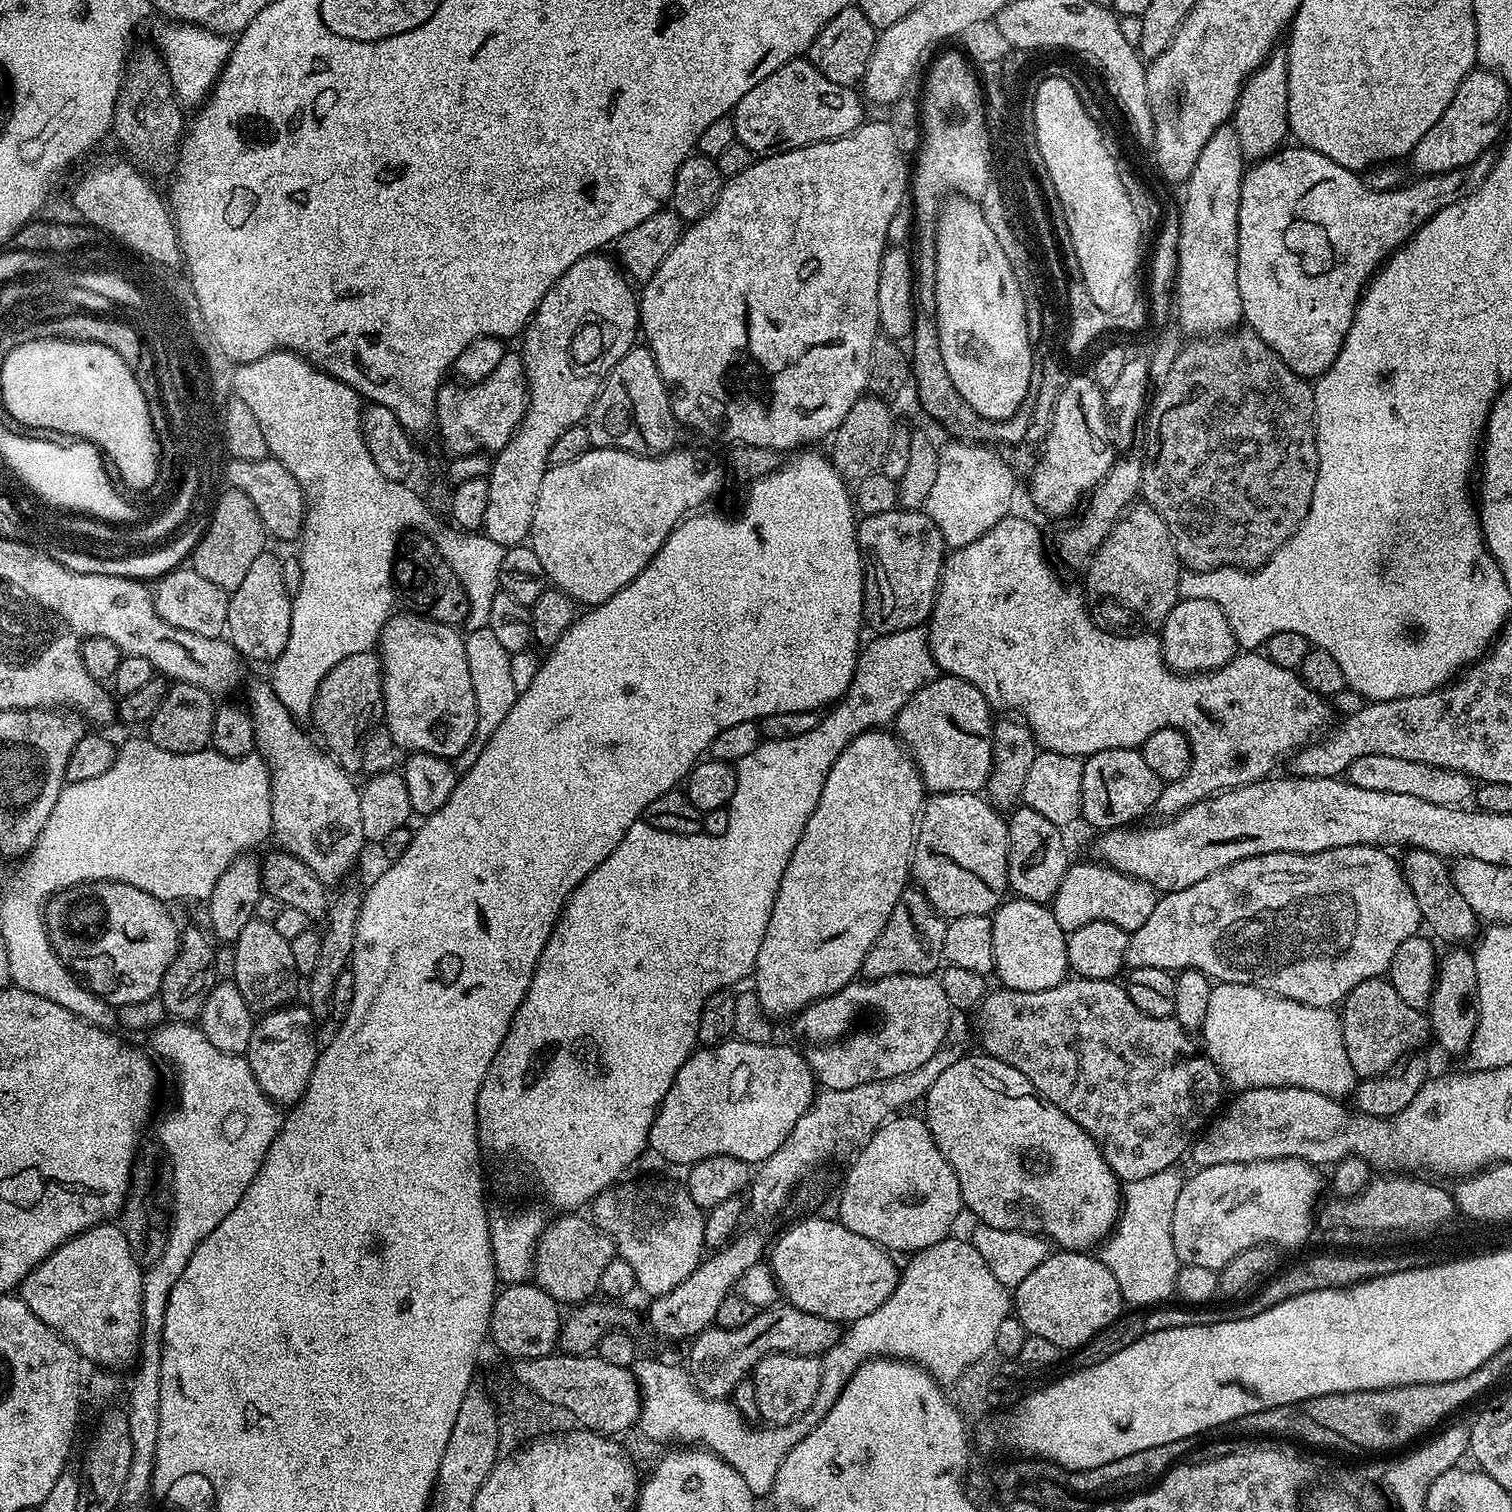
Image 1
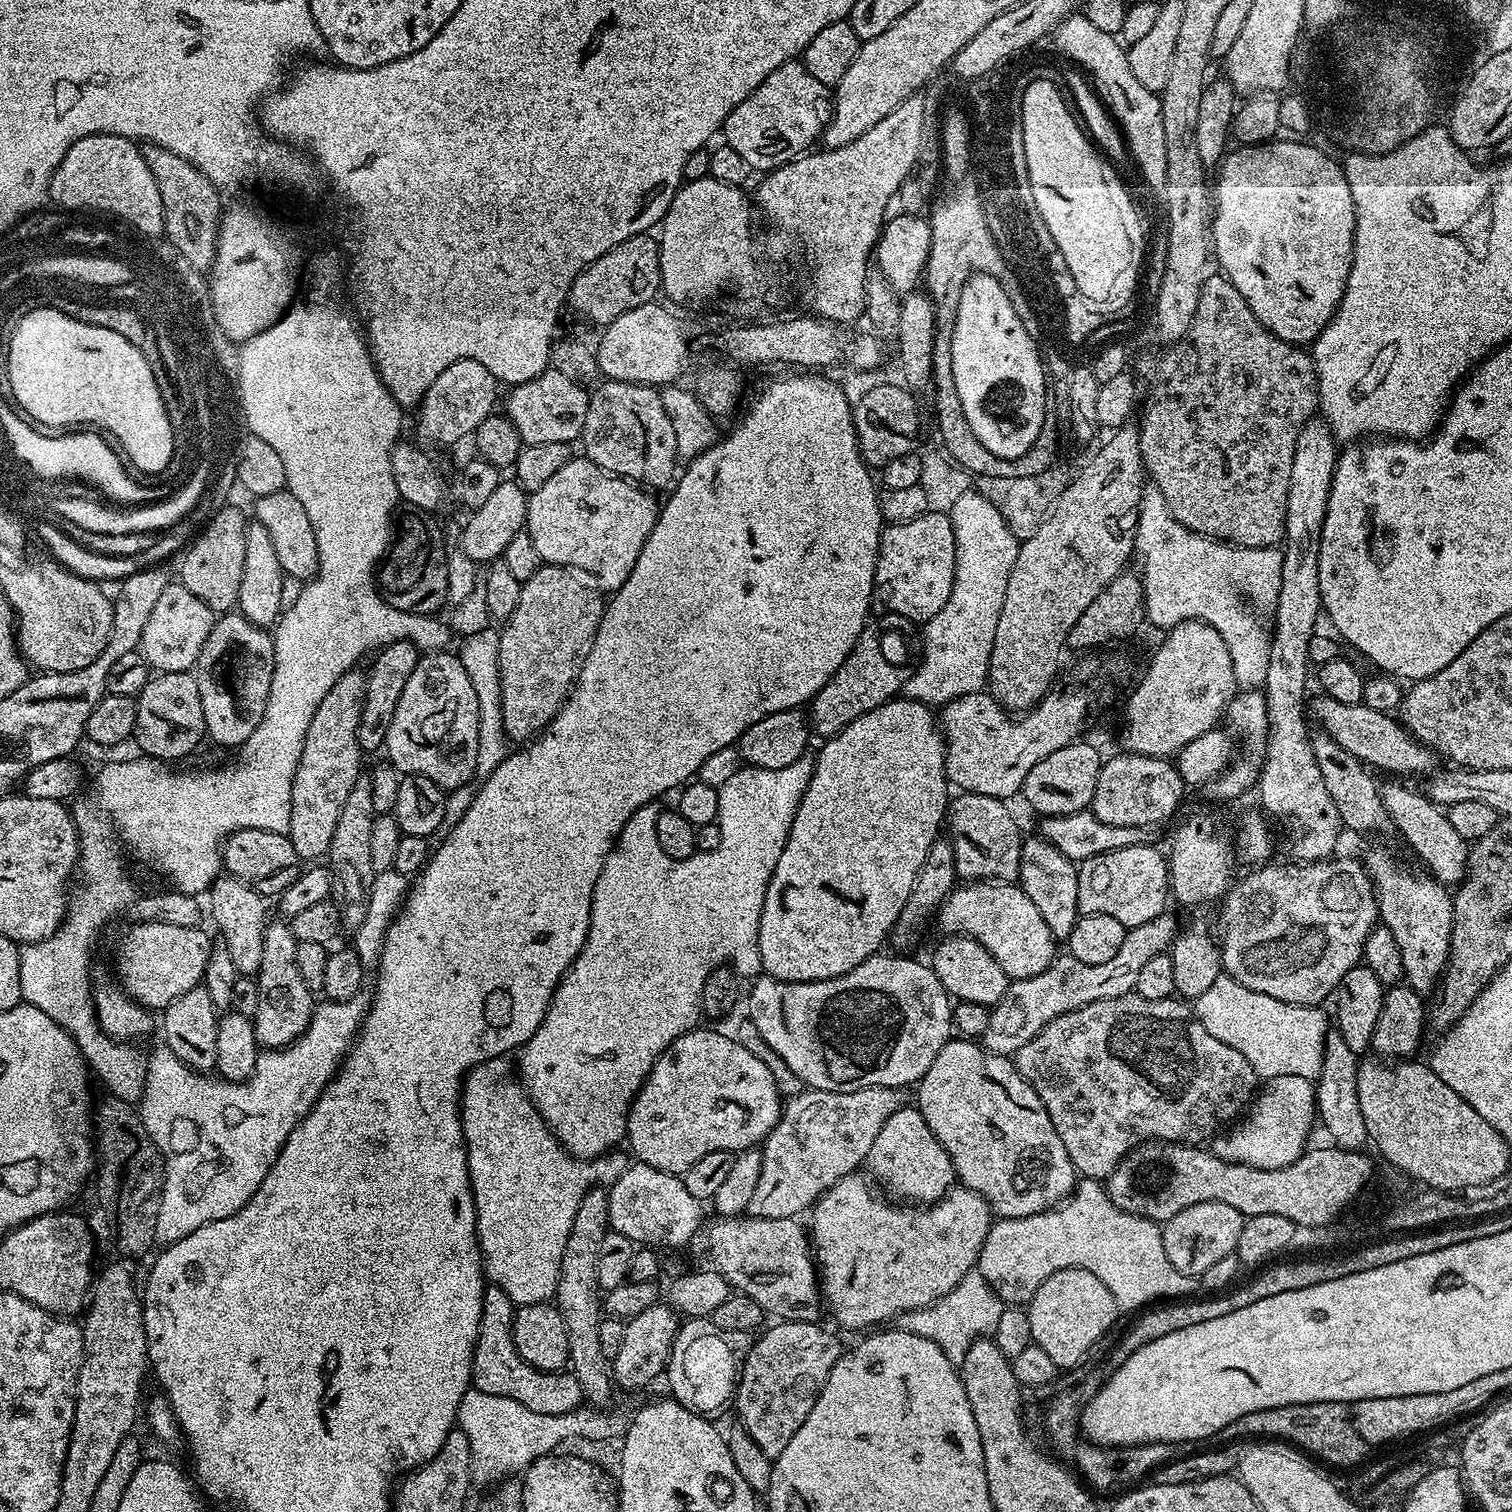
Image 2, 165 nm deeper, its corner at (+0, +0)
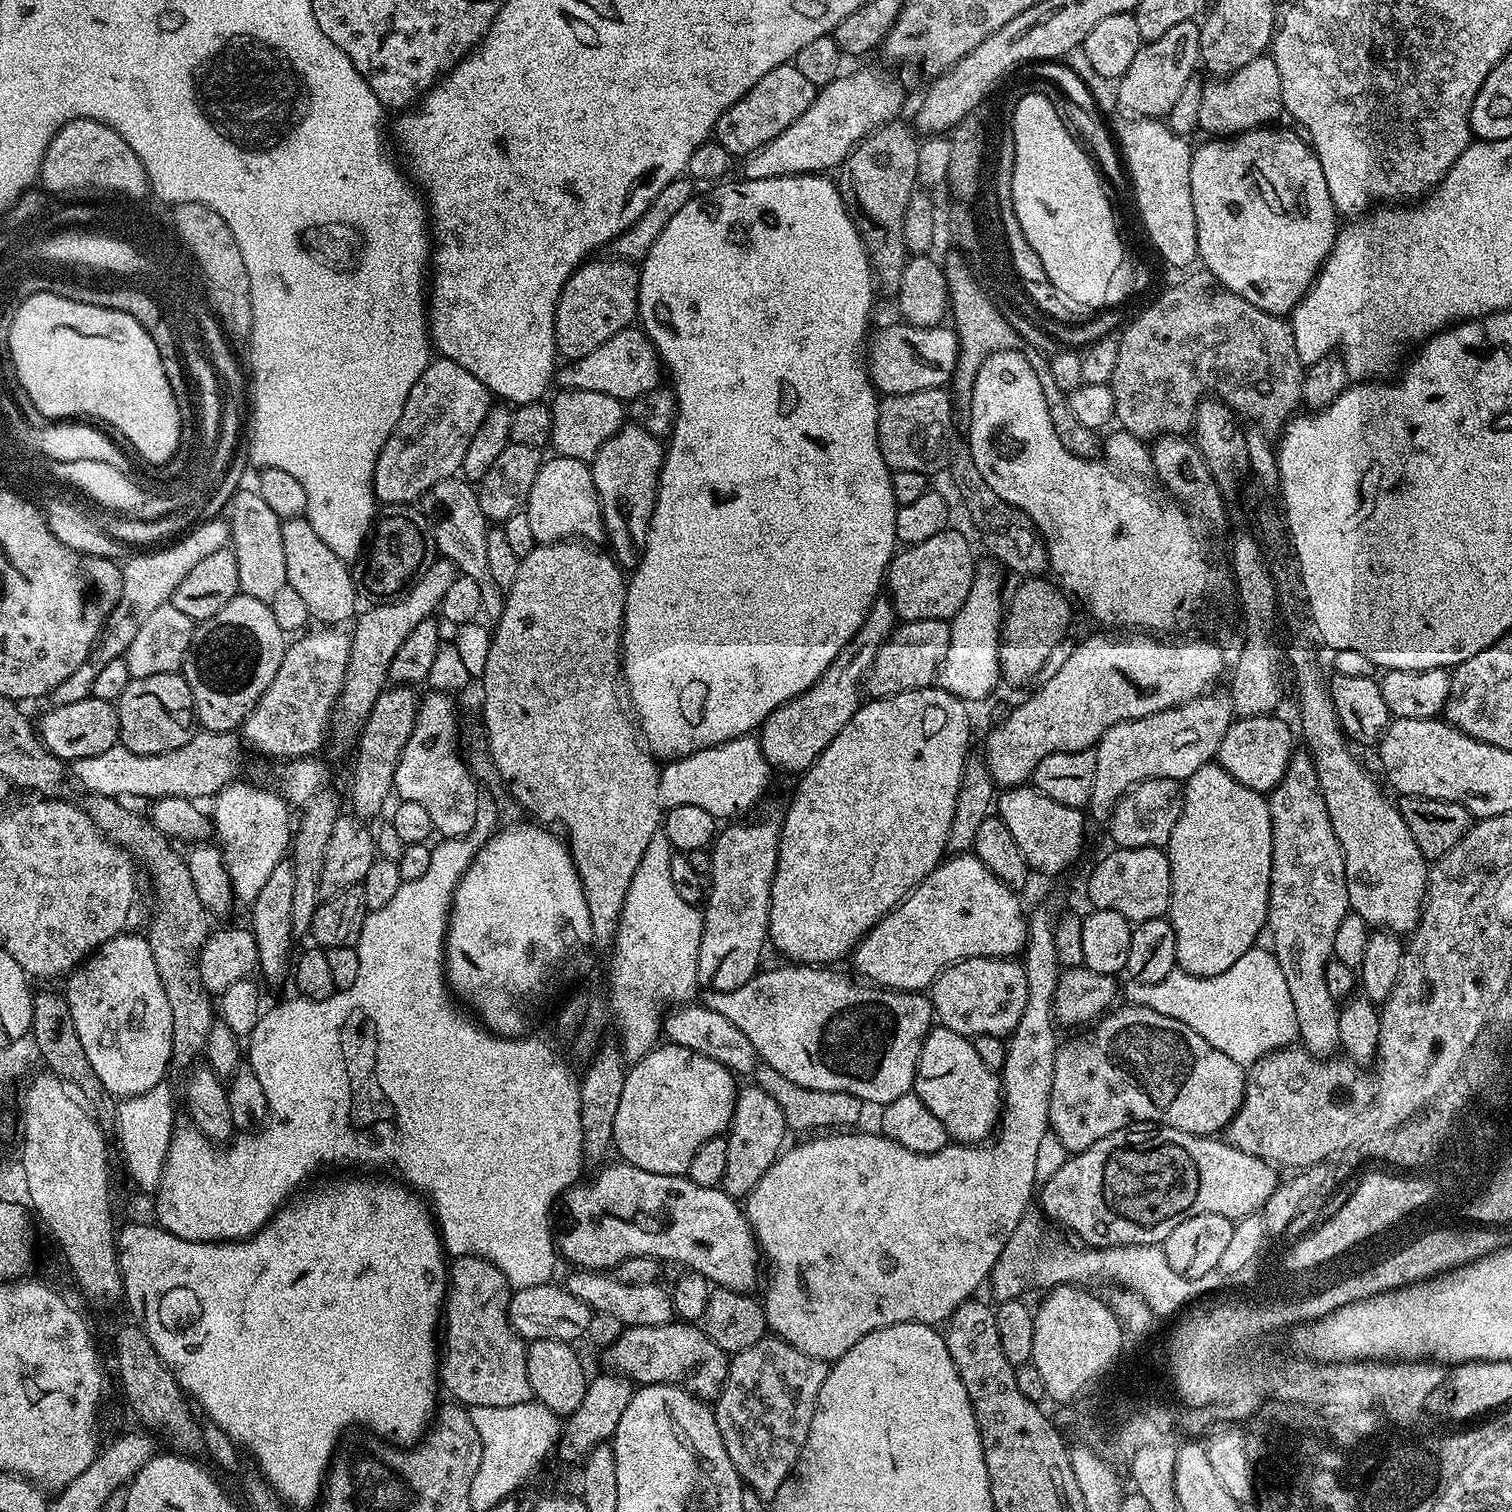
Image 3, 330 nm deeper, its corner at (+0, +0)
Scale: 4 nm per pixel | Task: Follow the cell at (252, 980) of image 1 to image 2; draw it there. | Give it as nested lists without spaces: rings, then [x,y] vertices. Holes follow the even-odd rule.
[[[224,874],[217,877],[209,888],[210,912],[220,930],[221,941],[234,959],[234,966],[239,975],[255,975],[260,969],[262,942],[264,941],[264,926],[267,921],[265,899],[260,893],[246,886],[236,877]]]

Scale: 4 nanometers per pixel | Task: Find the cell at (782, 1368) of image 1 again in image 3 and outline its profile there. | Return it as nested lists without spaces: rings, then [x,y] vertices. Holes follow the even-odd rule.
[[[772,1334],[765,1335],[763,1340],[754,1342],[754,1346],[731,1357],[728,1381],[714,1402],[716,1425],[722,1434],[726,1454],[730,1454],[730,1462],[734,1462],[734,1470],[740,1475],[743,1487],[753,1497],[771,1501],[784,1479],[791,1475],[808,1437],[818,1394],[822,1390],[822,1382],[826,1382],[828,1369],[829,1365],[825,1361],[802,1354]]]

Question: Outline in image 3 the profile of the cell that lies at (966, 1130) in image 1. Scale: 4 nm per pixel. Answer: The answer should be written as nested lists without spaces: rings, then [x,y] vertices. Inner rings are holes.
[[[943,1026],[933,1027],[924,1039],[916,1067],[914,1094],[946,1126],[949,1137],[962,1144],[987,1141],[1002,1119],[1001,1077],[986,1066],[969,1037]]]

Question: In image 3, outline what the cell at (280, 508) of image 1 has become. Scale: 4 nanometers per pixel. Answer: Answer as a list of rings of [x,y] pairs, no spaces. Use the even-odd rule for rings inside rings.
[[[303,515],[285,519],[281,523],[281,528],[282,550],[286,553],[288,587],[292,588],[306,601],[309,617],[313,621],[321,620],[319,623],[324,626],[340,626],[343,625],[343,620],[350,619],[349,621],[351,621],[358,612],[358,607],[356,608],[356,588],[358,592],[358,584],[357,581],[356,584],[352,581],[352,576],[348,573],[347,566],[344,565],[343,555],[340,552],[330,550],[330,546],[326,546],[326,542],[322,542],[322,538],[318,538],[318,530],[314,530],[314,526],[310,526],[310,522]]]

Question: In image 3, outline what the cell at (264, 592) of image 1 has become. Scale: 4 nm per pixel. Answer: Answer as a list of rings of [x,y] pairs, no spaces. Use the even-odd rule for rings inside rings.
[[[244,486],[233,494],[231,503],[226,508],[226,523],[230,529],[230,547],[238,562],[240,592],[250,598],[271,602],[274,594],[278,594],[278,590],[288,587],[286,553],[282,550],[282,518],[274,514],[274,510],[270,510],[270,505],[261,498],[259,491],[252,489],[251,492]]]

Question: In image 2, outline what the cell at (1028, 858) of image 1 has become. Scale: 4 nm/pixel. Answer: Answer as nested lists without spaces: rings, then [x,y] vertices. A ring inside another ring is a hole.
[[[1039,835],[1025,839],[1020,846],[1020,874],[1018,886],[1038,906],[1038,914],[1050,926],[1050,934],[1057,942],[1067,941],[1070,930],[1074,930],[1080,916],[1078,910],[1078,874],[1077,865],[1062,854],[1050,842],[1046,842]]]

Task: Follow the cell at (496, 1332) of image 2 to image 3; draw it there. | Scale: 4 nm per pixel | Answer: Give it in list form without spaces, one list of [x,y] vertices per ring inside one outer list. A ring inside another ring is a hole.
[[[457,1256],[450,1264],[450,1287],[446,1297],[446,1328],[448,1353],[438,1364],[438,1376],[452,1391],[451,1399],[465,1406],[518,1406],[533,1399],[530,1378],[526,1374],[527,1351],[516,1348],[518,1337],[508,1321],[508,1303],[512,1297],[506,1274],[481,1256]]]

